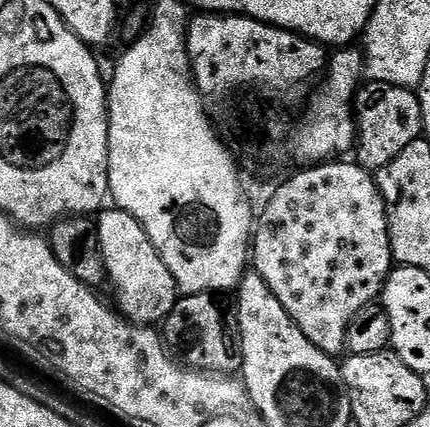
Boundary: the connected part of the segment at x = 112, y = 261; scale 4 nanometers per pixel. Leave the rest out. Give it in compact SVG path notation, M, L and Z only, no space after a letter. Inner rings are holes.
M111 206L98 213L97 227L107 280L115 291L113 304L119 315L144 326L155 326L166 320L177 299L175 279L137 218L118 206Z

